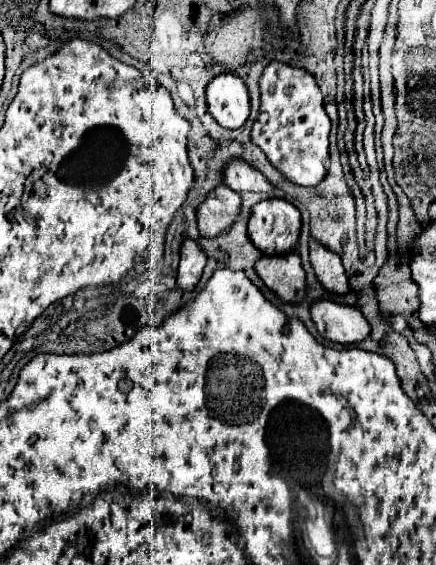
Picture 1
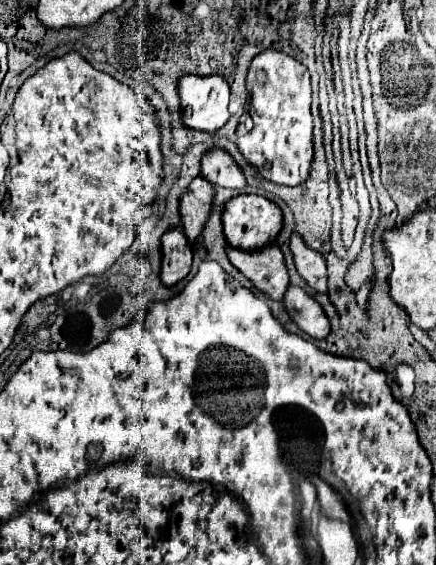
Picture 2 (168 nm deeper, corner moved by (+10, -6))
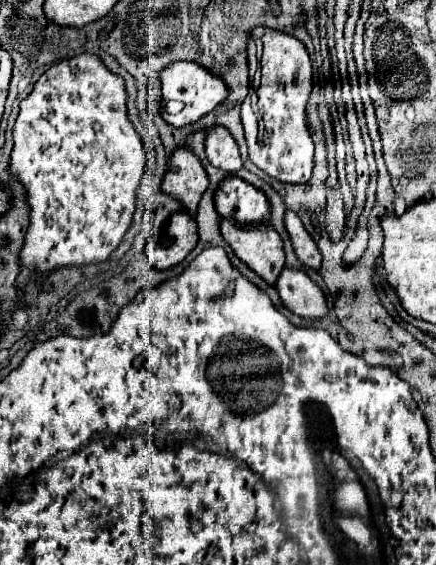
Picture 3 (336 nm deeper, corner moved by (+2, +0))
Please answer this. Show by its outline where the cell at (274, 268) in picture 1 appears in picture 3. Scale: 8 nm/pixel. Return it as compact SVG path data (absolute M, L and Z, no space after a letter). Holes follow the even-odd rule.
M222 219L220 231L240 261L244 261L268 285L276 285L286 267L286 255L282 239L268 223L262 223L260 227L240 227L230 219Z

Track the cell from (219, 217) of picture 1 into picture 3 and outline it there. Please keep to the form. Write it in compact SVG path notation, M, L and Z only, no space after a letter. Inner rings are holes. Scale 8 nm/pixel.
M186 147L176 149L170 159L168 171L164 175L162 191L178 199L186 207L186 211L192 217L196 217L198 203L204 191L208 189L208 185L210 185L208 175L200 165L198 157Z

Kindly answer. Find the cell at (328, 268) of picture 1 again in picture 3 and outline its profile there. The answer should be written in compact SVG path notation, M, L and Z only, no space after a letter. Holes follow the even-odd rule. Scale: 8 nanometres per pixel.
M288 211L286 213L286 231L292 239L292 245L294 245L294 251L298 255L298 259L306 265L306 267L312 267L312 269L320 269L322 265L322 255L318 251L318 245L314 243L312 235L304 229L300 217L294 213L294 211Z

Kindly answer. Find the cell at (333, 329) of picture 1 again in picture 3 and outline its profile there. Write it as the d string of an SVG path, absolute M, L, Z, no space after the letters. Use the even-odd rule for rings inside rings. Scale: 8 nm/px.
M286 267L282 271L282 277L278 277L276 289L284 307L300 317L322 319L328 315L326 295L304 271Z

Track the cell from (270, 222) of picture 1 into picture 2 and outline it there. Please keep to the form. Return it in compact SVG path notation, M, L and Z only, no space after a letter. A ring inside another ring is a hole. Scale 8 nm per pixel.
M236 195L224 205L222 231L226 235L226 241L232 247L246 249L246 251L262 249L262 247L276 241L280 229L282 229L282 211L272 201L268 201L266 197L260 197L260 195Z

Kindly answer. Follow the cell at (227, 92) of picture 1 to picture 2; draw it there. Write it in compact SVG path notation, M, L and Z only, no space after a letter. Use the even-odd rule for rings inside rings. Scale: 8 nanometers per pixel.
M186 75L178 79L182 123L198 131L216 131L228 117L230 87L220 75Z

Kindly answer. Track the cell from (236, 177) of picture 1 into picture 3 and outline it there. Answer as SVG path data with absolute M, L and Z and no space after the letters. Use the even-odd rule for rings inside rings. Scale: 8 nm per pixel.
M214 127L206 135L206 157L214 167L232 175L242 169L238 145L226 127Z

